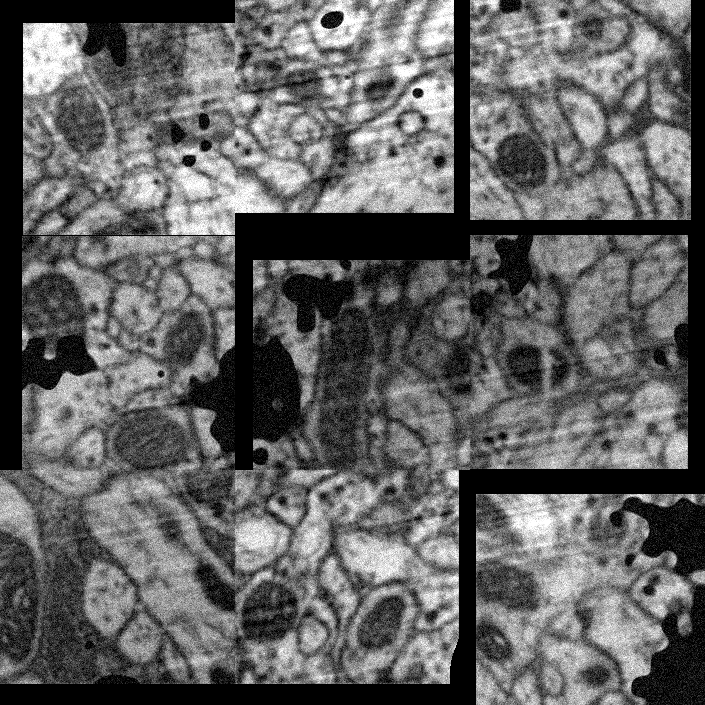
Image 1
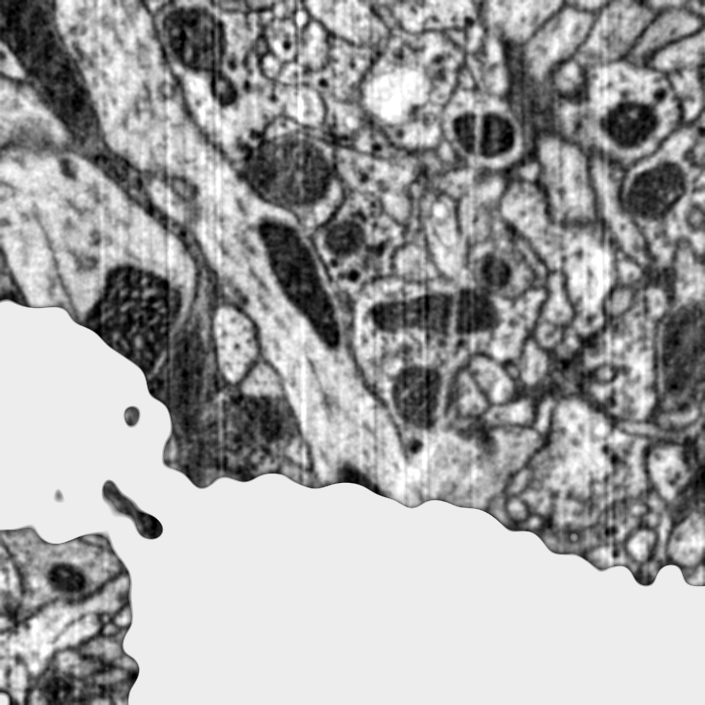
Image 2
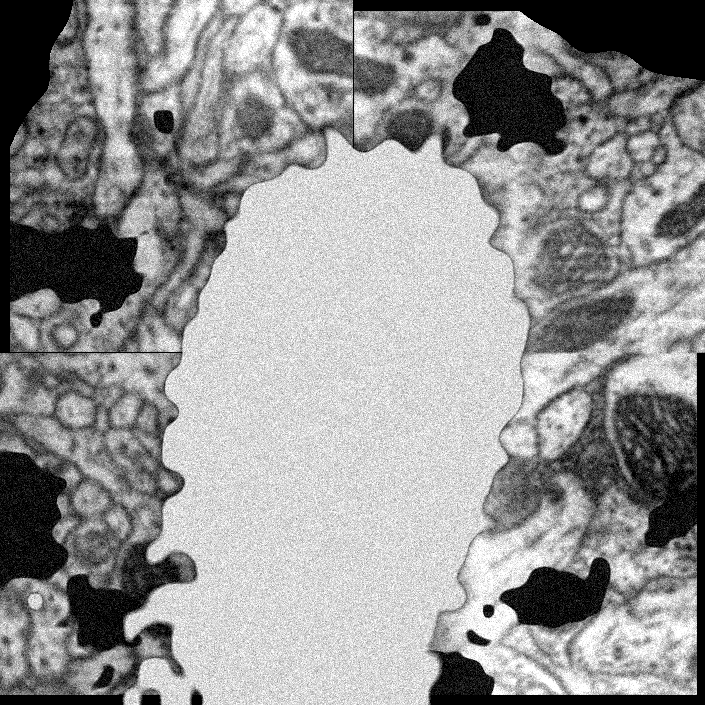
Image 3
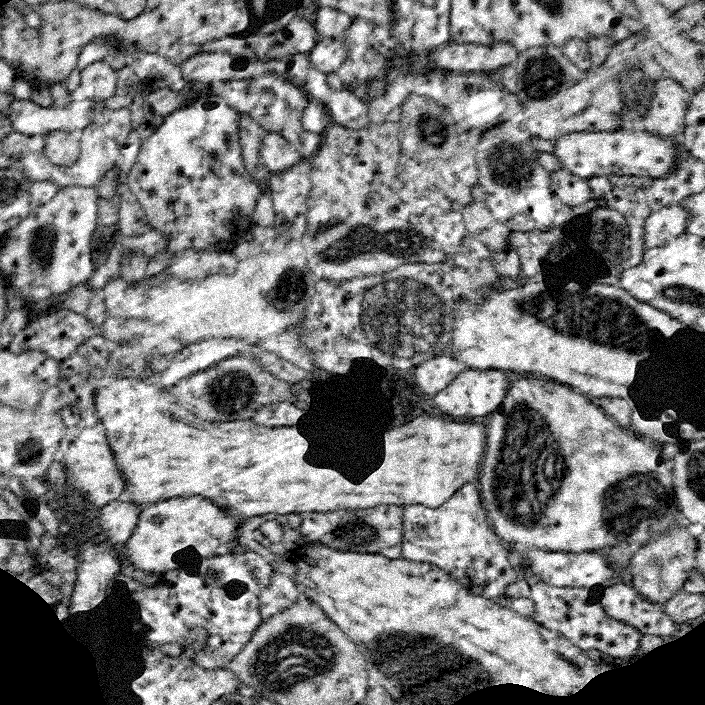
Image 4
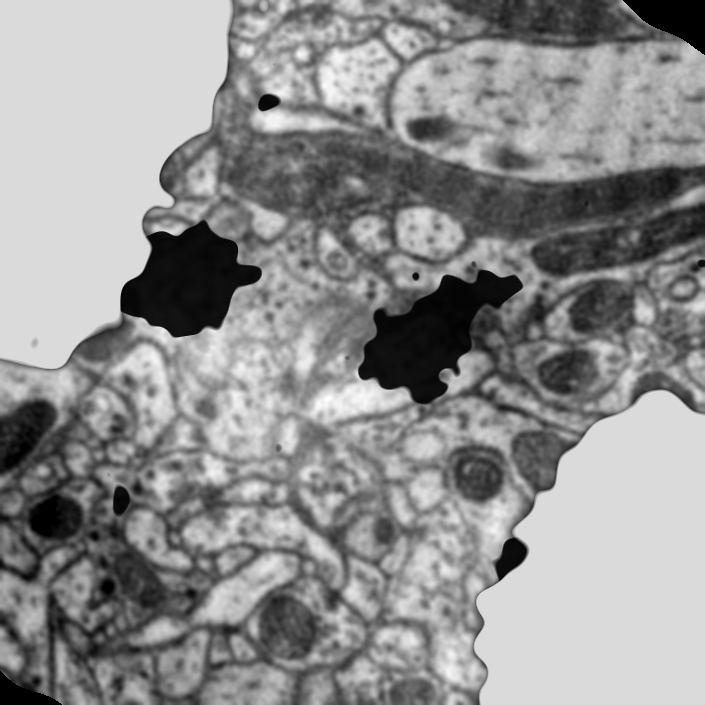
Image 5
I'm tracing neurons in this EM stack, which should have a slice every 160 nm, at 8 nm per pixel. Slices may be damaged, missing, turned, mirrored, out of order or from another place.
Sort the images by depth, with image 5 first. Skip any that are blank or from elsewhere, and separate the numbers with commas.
5, 1, 2, 3, 4

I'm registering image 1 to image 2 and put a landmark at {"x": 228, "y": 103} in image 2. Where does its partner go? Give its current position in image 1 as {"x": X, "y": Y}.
{"x": 98, "y": 379}

